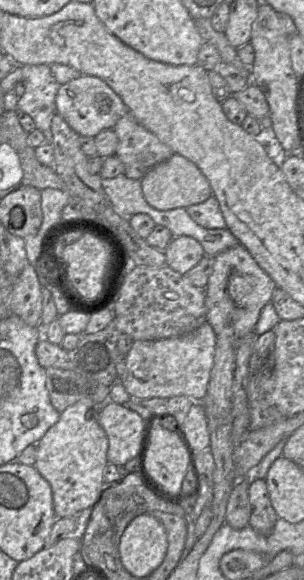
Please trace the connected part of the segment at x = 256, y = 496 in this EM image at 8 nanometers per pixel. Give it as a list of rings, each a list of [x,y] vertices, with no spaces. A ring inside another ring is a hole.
[[[253,479],[249,484],[248,497],[251,508],[249,525],[261,535],[270,535],[279,517],[271,504],[266,480]]]

